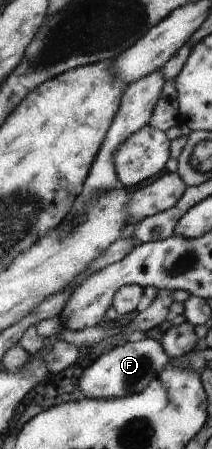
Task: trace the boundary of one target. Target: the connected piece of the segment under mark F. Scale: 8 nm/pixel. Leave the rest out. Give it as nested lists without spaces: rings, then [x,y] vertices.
[[[144,336],[132,337],[130,341],[109,347],[94,362],[81,370],[78,391],[81,398],[89,400],[129,397],[143,392],[169,361],[170,357],[157,340]]]

